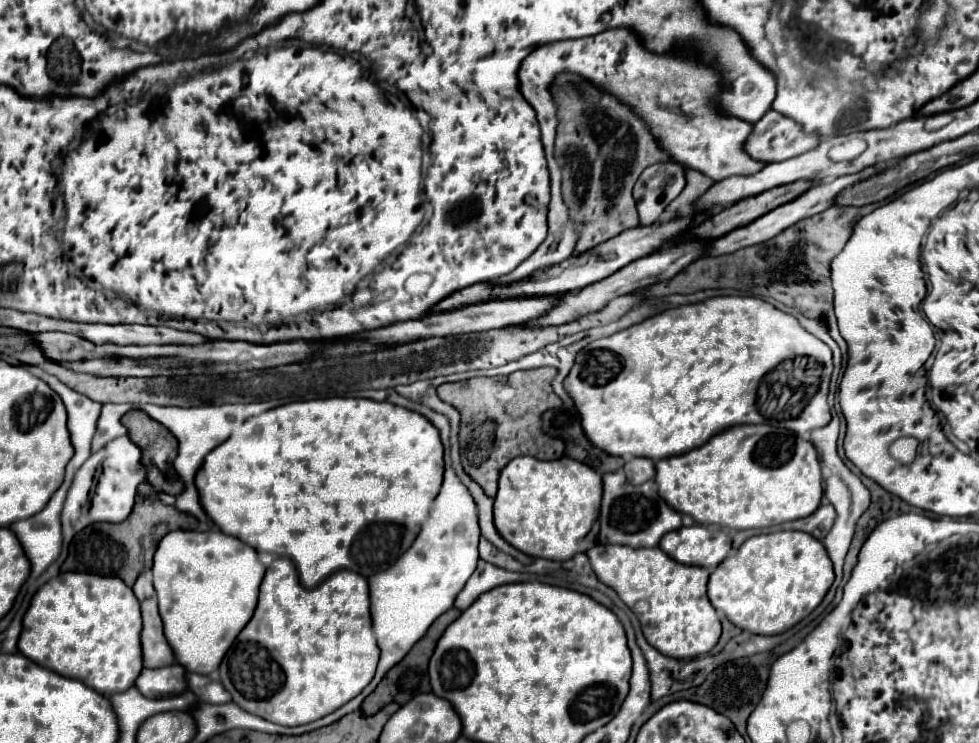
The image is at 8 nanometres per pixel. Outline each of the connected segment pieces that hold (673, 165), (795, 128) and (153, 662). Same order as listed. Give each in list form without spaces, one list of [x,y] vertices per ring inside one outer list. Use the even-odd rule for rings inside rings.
[[[657,162],[649,166],[633,188],[639,222],[643,226],[655,224],[665,206],[681,194],[685,182],[685,168],[677,162]]]
[[[769,110],[759,122],[753,124],[753,132],[745,142],[745,152],[753,160],[781,162],[799,156],[819,144],[815,134],[805,134],[799,124]]]
[[[147,598],[141,602],[141,648],[143,648],[143,666],[145,668],[161,668],[175,662],[173,652],[163,636],[163,622],[157,612],[157,598]]]

